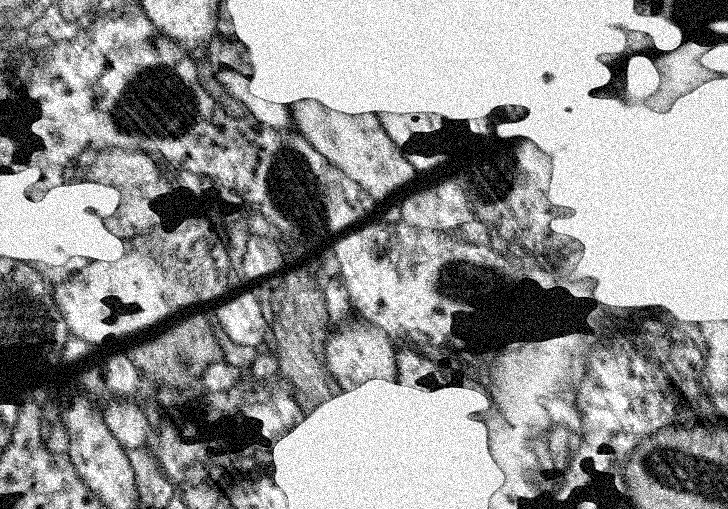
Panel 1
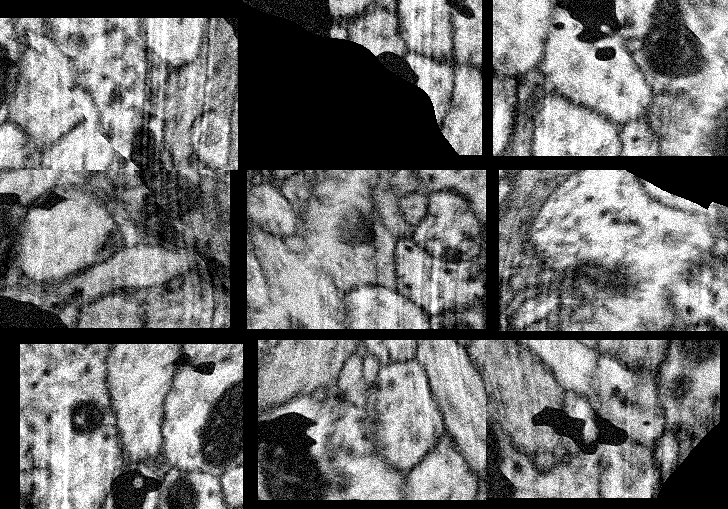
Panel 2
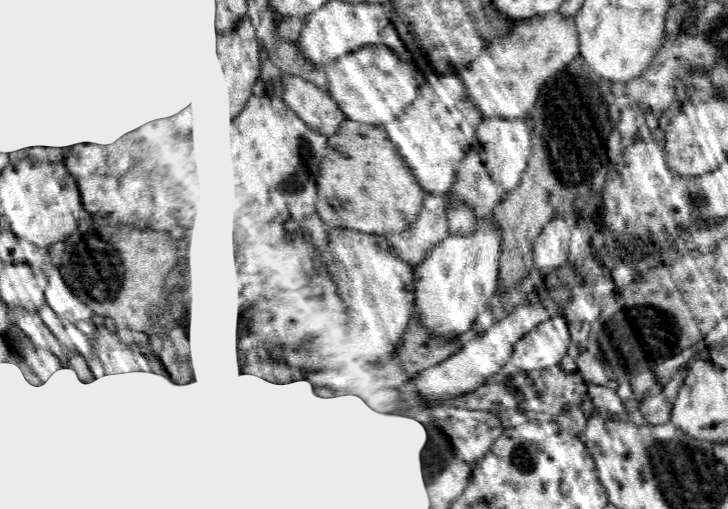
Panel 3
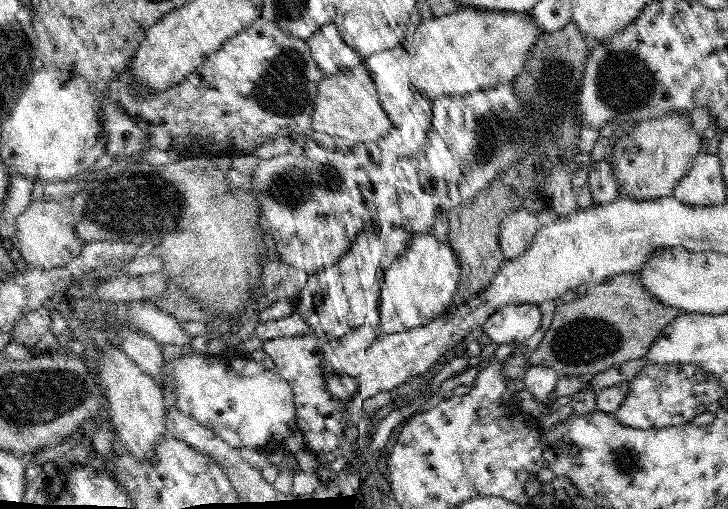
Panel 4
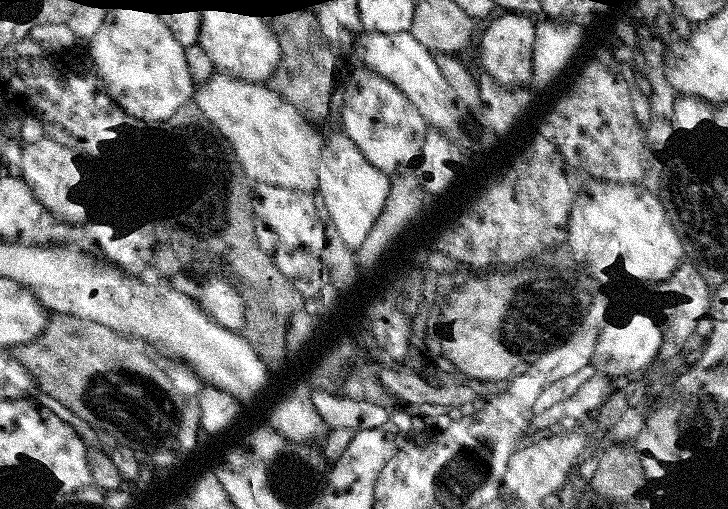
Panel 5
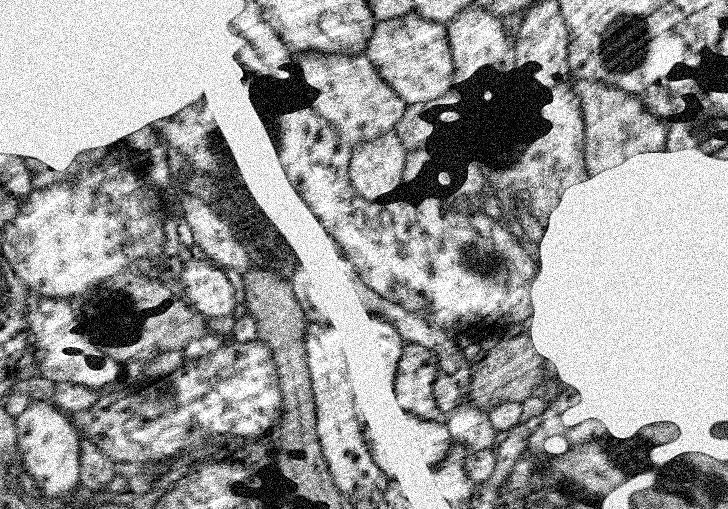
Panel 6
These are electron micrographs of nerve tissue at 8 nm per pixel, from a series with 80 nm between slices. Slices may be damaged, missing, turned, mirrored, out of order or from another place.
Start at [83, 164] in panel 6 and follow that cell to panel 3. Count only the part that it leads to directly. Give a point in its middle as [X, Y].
[700, 136]

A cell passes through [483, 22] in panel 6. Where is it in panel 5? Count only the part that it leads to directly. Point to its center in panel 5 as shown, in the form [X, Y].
[414, 69]

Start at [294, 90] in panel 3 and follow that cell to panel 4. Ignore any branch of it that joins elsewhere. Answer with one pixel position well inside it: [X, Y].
[332, 57]

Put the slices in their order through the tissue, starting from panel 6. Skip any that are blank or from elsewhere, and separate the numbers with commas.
6, 1, 2, 4, 5, 3

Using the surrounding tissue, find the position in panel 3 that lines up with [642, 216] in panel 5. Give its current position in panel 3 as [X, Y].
[12, 183]

